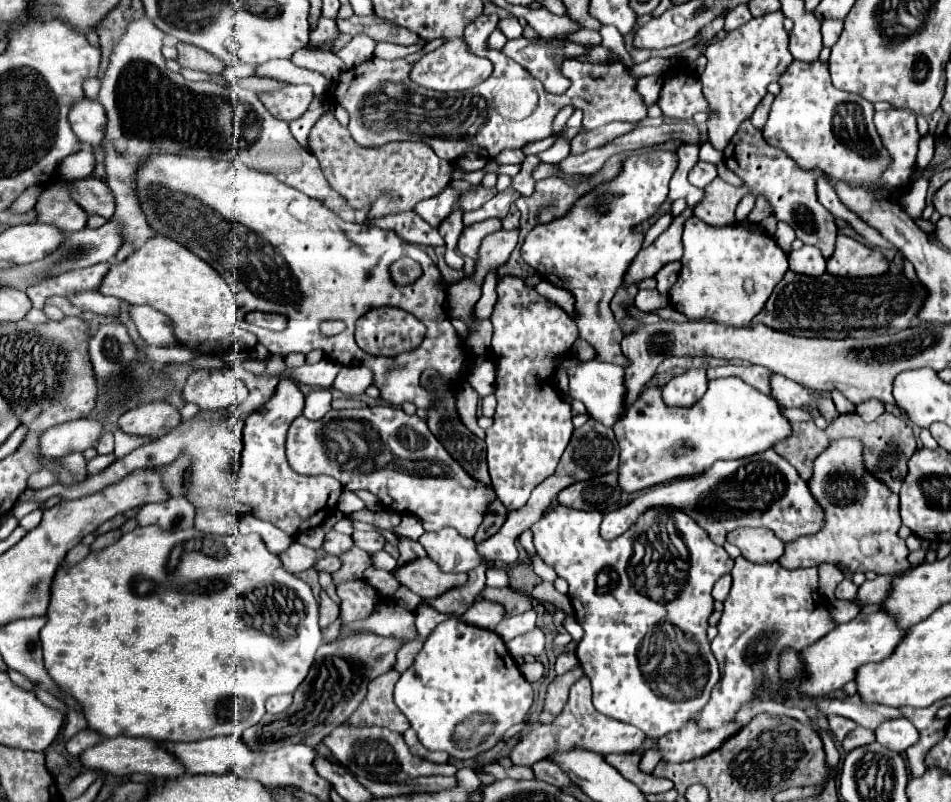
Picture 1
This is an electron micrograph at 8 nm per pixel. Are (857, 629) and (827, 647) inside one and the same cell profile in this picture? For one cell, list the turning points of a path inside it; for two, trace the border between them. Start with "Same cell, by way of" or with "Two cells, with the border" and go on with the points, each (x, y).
Same cell, by way of (842, 637)

